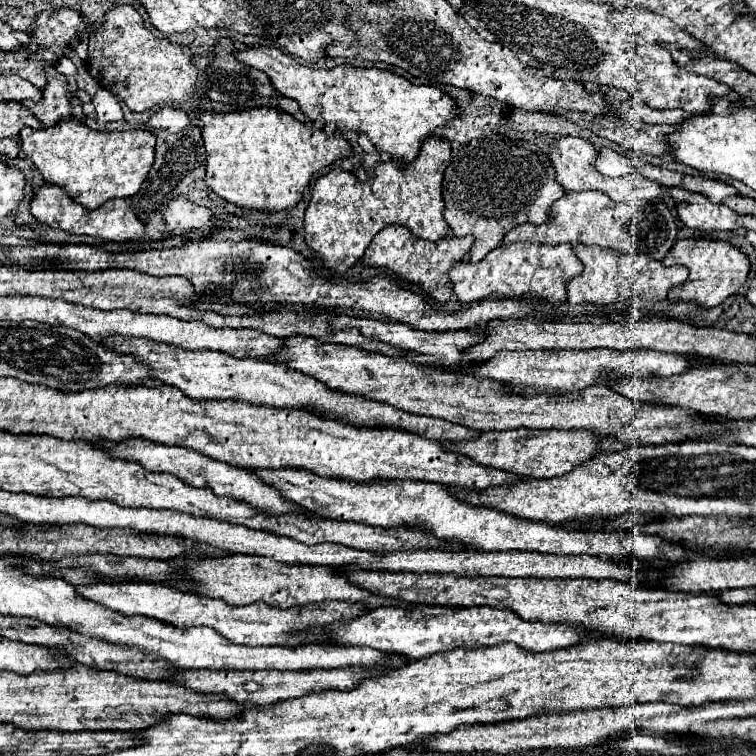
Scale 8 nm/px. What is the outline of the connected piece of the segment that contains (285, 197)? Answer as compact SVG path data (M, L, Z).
M277 109L203 113L201 133L207 151L207 187L243 209L269 213L293 209L303 199L311 177L341 159L337 147L341 137L329 137L323 129L297 123Z

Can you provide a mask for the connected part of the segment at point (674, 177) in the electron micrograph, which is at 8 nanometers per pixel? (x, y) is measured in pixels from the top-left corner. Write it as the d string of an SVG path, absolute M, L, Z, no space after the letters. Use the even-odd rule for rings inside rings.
M657 169L655 171L655 181L667 185L667 187L683 187L683 189L689 189L689 191L697 191L701 195L705 195L711 203L721 203L725 197L733 197L733 195L739 195L739 191L729 185L729 183L723 183L719 179L705 179L705 177L691 177L691 175L683 175L679 179L679 173L671 173L671 171L665 171L665 169Z

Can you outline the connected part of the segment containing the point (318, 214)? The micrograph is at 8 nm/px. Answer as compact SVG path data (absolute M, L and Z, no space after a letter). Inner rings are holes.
M429 137L421 145L421 153L409 167L401 169L397 161L383 161L375 167L373 175L365 183L359 183L351 173L343 169L331 169L327 175L319 177L313 187L311 203L305 211L305 243L309 249L321 259L323 269L329 269L335 275L347 273L365 253L371 239L387 225L403 225L415 237L427 241L439 241L447 235L449 225L443 219L443 197L441 197L441 181L443 173L451 159L451 145L439 137Z

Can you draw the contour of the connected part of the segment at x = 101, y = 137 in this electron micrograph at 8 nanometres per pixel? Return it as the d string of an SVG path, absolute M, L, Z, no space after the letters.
M73 119L51 129L23 127L19 133L21 151L35 163L47 183L59 185L85 209L97 209L115 197L133 197L153 165L155 135L149 131L99 133Z

